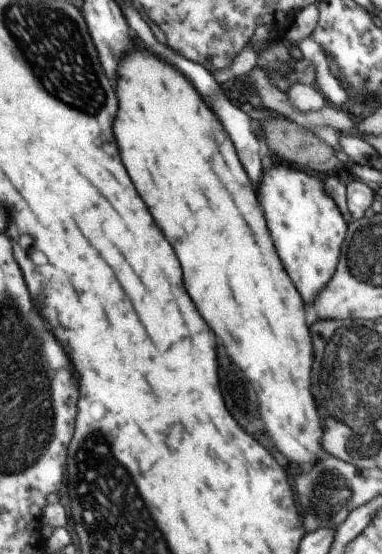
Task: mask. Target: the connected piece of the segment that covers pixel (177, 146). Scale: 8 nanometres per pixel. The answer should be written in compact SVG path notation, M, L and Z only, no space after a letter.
M136 49L136 53L124 61L124 69L120 69L116 79L116 97L118 113L112 131L122 165L128 177L136 181L140 197L148 201L148 209L152 209L156 225L164 229L164 237L176 245L176 257L180 257L180 265L184 265L184 285L188 285L192 301L200 305L204 321L216 329L216 337L220 337L228 357L250 381L260 401L260 419L274 447L296 465L312 463L322 449L322 427L310 395L312 345L304 323L304 307L274 253L262 211L258 209L258 201L234 155L228 135L192 85L178 71L154 59L144 49Z

